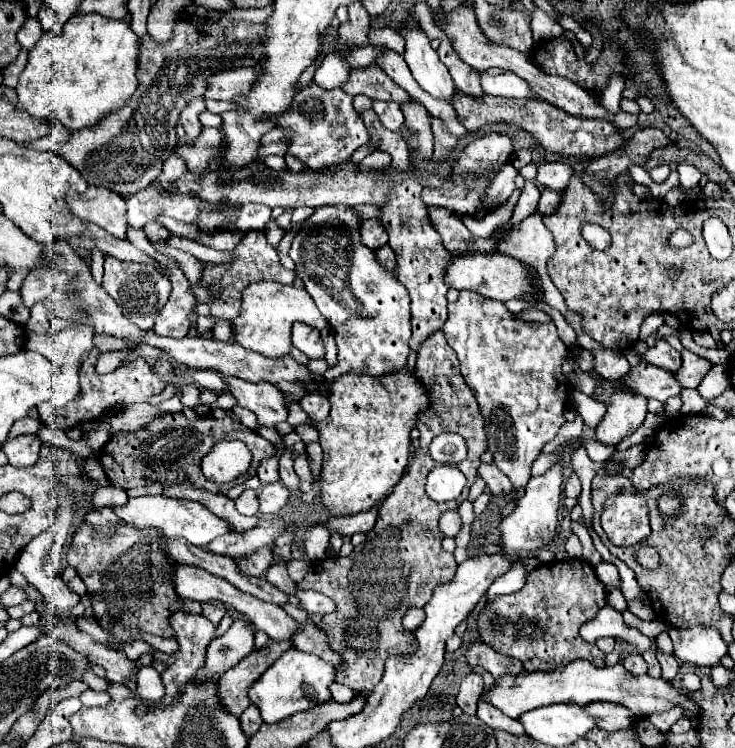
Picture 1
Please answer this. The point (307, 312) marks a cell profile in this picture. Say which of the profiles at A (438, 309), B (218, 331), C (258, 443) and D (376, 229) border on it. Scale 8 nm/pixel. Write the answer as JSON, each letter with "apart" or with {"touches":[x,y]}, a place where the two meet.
{"A":"apart","B":{"touches":[231,332]},"C":"apart","D":"apart"}

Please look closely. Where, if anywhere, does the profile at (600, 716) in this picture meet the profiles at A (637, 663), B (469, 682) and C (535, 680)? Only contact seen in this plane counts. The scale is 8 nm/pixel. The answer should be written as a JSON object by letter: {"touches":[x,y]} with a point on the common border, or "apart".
{"A":"apart","B":"apart","C":{"touches":[614,702]}}

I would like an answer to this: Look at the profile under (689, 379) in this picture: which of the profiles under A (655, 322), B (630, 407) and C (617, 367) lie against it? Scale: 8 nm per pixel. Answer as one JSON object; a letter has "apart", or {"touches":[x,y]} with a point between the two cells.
{"A":"apart","B":"apart","C":"apart"}

